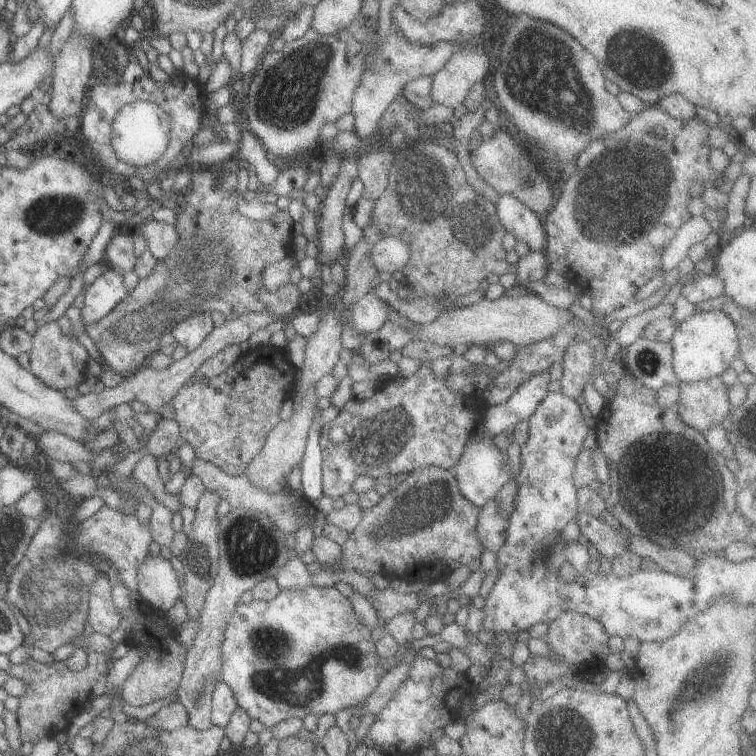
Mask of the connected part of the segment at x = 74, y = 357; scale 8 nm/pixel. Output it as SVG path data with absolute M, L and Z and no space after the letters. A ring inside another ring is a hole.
M56 321L45 322L31 336L29 348L29 374L33 374L43 386L57 391L74 389L87 374L87 350L71 334L62 334Z

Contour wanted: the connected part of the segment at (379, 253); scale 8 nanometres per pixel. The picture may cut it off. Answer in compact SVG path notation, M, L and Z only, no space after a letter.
M399 235L382 236L373 244L369 259L377 273L401 271L409 259L409 240Z

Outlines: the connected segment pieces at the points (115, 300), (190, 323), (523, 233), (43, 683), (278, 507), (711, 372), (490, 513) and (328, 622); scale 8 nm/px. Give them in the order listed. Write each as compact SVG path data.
M110 268L95 278L85 290L83 290L81 323L98 322L106 316L125 296L128 291L123 286L122 276Z
M198 311L177 322L170 334L178 347L190 352L203 342L203 338L206 338L213 328L209 312Z
M498 195L495 205L498 221L505 232L512 234L516 242L526 244L529 251L543 250L545 231L542 218L511 195Z
M89 651L86 666L82 670L77 671L69 670L69 668L65 666L63 660L49 662L49 664L28 660L24 666L21 664L21 674L23 674L23 677L17 674L17 678L25 680L27 690L19 697L19 707L14 711L15 718L18 719L19 723L19 740L21 743L24 741L36 743L41 738L51 738L58 733L67 731L73 717L83 711L84 703L90 700L91 687L96 683L100 676L106 675L109 663L110 658L105 656L105 654Z
M196 457L193 462L191 462L191 469L187 471L187 473L199 478L204 489L209 490L209 492L215 492L220 499L229 504L230 509L242 507L265 514L265 516L269 518L269 522L271 522L283 536L295 533L301 526L313 524L313 512L315 508L313 504L307 502L300 493L286 489L282 492L269 494L267 490L255 488L243 475L226 474L209 462L197 459Z
M695 311L677 325L668 340L672 346L672 369L679 382L690 383L720 375L737 355L736 326L721 311Z
M495 498L485 502L479 508L475 534L483 549L497 551L504 544L506 528L507 520L503 519L503 516L499 516Z
M309 585L305 586L305 588L297 588L297 590L281 589L271 600L252 599L248 603L238 601L225 628L219 656L221 658L221 666L219 666L219 673L215 676L216 680L224 683L231 690L236 706L240 707L249 716L250 720L258 720L267 729L271 729L271 726L275 726L277 722L281 722L285 718L298 717L302 720L303 716L307 716L307 714L315 714L317 717L327 713L334 715L335 712L343 710L343 708L355 707L373 692L377 682L379 682L379 678L387 670L383 664L384 660L379 658L374 652L370 629L363 624L359 624L359 620L355 618L355 614L352 612L351 602L335 590L333 586L319 587Z

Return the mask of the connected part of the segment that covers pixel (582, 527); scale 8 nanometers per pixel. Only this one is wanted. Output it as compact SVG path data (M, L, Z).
M577 513L575 524L579 528L580 534L595 547L599 557L613 559L619 552L627 549L625 540L626 531L613 530L607 520L598 519L591 514Z

